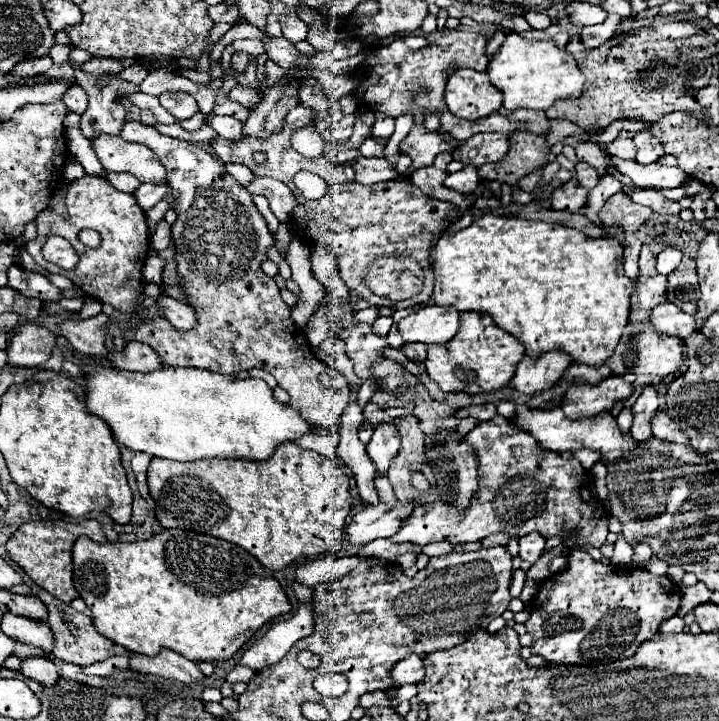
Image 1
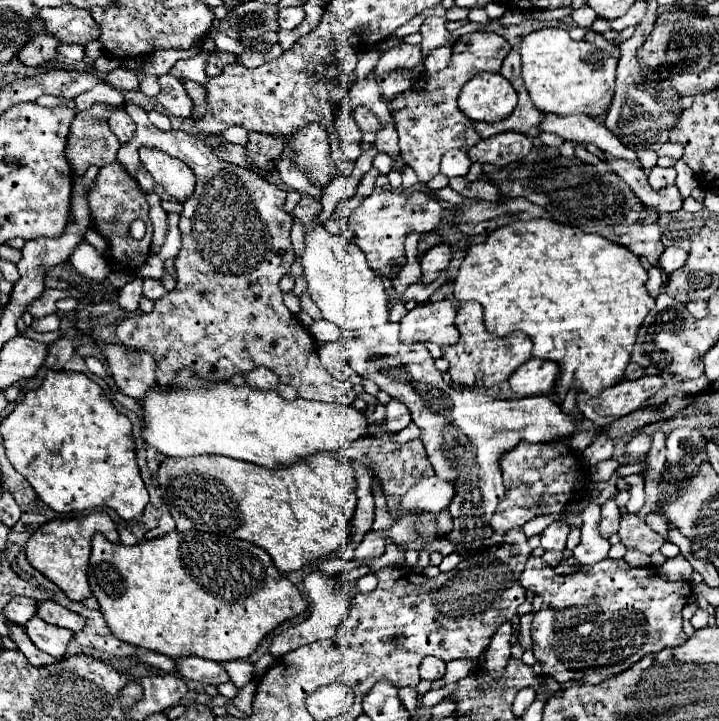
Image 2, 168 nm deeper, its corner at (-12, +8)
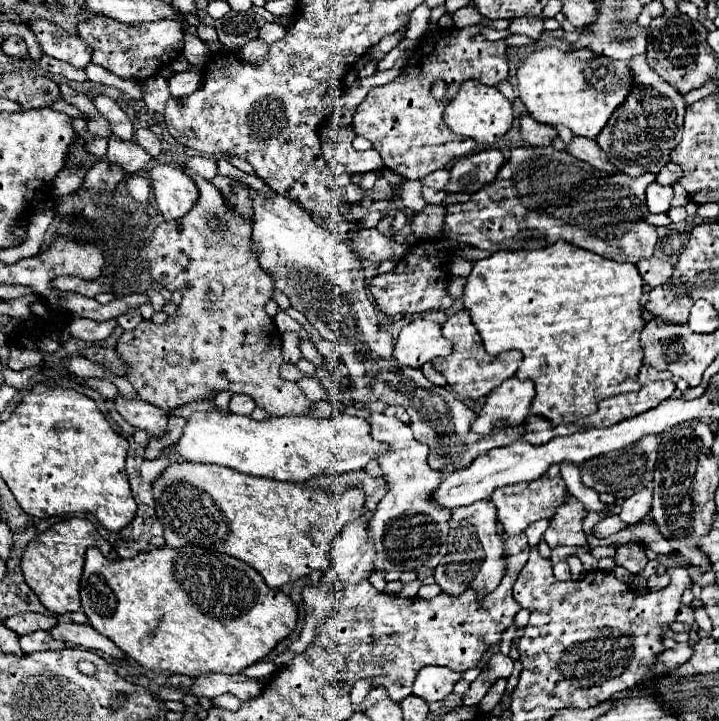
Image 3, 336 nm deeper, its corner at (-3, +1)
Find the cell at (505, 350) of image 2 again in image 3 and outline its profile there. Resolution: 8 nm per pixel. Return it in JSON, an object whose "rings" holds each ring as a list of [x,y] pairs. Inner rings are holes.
{"rings":[[[461,310],[461,312],[453,314],[451,318],[447,318],[447,322],[443,324],[443,336],[451,340],[453,352],[447,358],[435,358],[433,366],[435,366],[435,370],[439,374],[445,376],[451,392],[455,392],[459,398],[481,398],[481,396],[487,396],[503,380],[515,376],[515,372],[517,372],[519,364],[521,364],[519,350],[505,352],[505,354],[499,354],[499,356],[487,354],[485,348],[483,348],[483,342],[479,338],[479,332],[471,324],[471,318],[469,318],[467,310]]]}

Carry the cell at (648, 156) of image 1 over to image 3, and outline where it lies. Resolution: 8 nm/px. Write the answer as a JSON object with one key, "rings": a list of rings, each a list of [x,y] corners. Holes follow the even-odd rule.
{"rings":[[[667,162],[667,164],[659,170],[659,174],[657,174],[657,182],[659,182],[659,184],[673,184],[673,182],[677,182],[681,176],[683,176],[683,170],[681,170],[675,162]]]}

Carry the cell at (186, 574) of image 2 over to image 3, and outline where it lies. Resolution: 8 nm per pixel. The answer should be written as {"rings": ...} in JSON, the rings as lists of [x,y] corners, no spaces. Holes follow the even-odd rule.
{"rings":[[[181,546],[181,548],[155,548],[151,552],[141,552],[133,558],[117,558],[117,560],[109,560],[105,558],[97,548],[89,548],[85,554],[85,570],[81,576],[81,610],[87,614],[89,624],[103,636],[107,636],[111,642],[115,642],[127,656],[131,656],[133,660],[137,660],[141,666],[149,668],[149,670],[161,670],[161,672],[171,672],[171,674],[185,674],[185,676],[199,676],[205,672],[223,672],[223,674],[239,674],[243,668],[259,662],[261,658],[265,658],[279,640],[287,638],[295,626],[297,626],[297,608],[295,604],[281,592],[281,590],[271,590],[265,580],[261,578],[261,574],[251,568],[249,564],[215,552],[215,550],[207,550],[201,546]]]}

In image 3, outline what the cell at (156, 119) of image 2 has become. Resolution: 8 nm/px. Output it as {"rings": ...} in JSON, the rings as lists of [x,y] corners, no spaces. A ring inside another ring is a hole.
{"rings":[[[139,128],[139,130],[135,130],[135,142],[139,144],[139,146],[143,146],[149,154],[153,154],[153,156],[157,156],[159,152],[161,152],[161,140],[157,138],[157,134],[155,132],[151,132],[149,128]]]}

